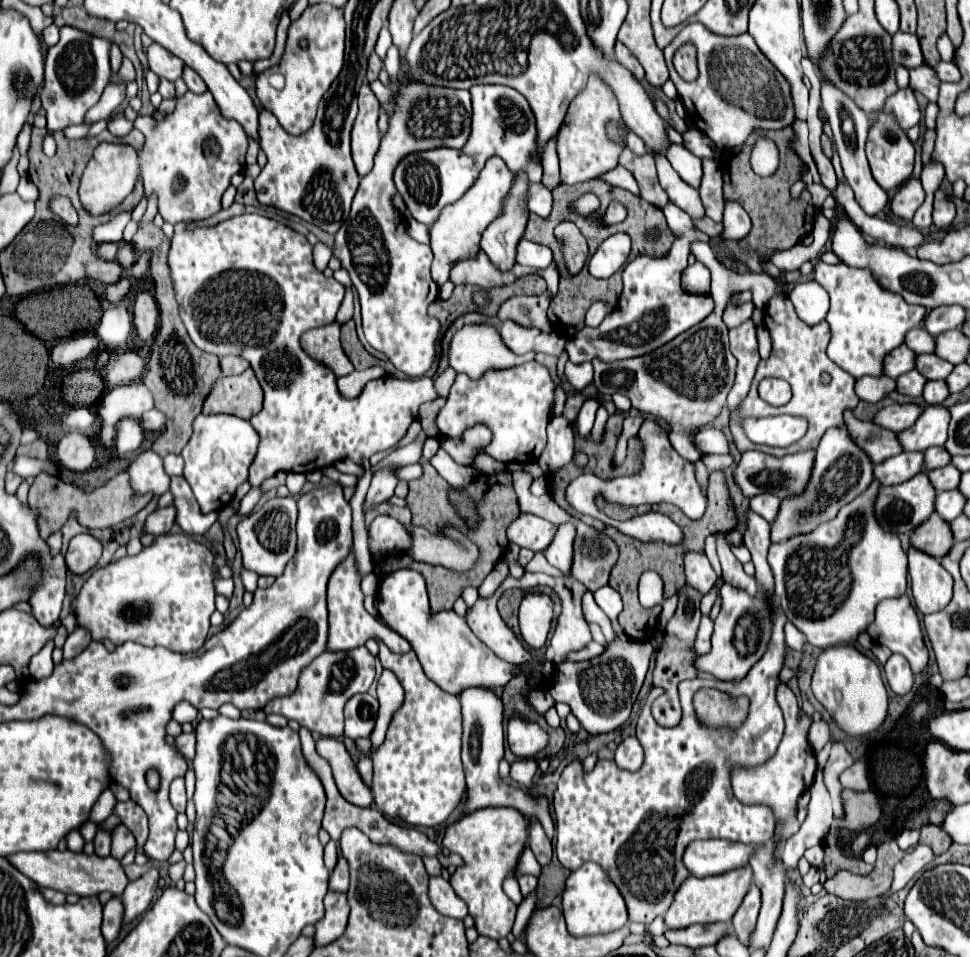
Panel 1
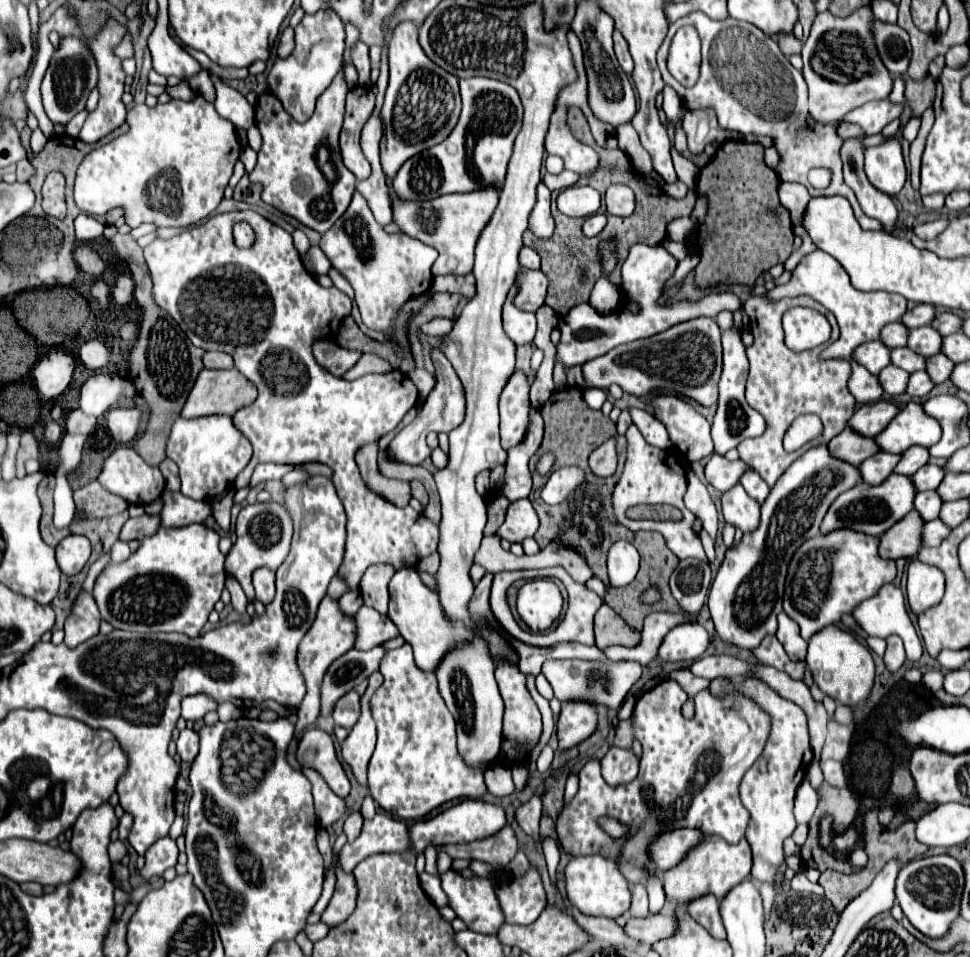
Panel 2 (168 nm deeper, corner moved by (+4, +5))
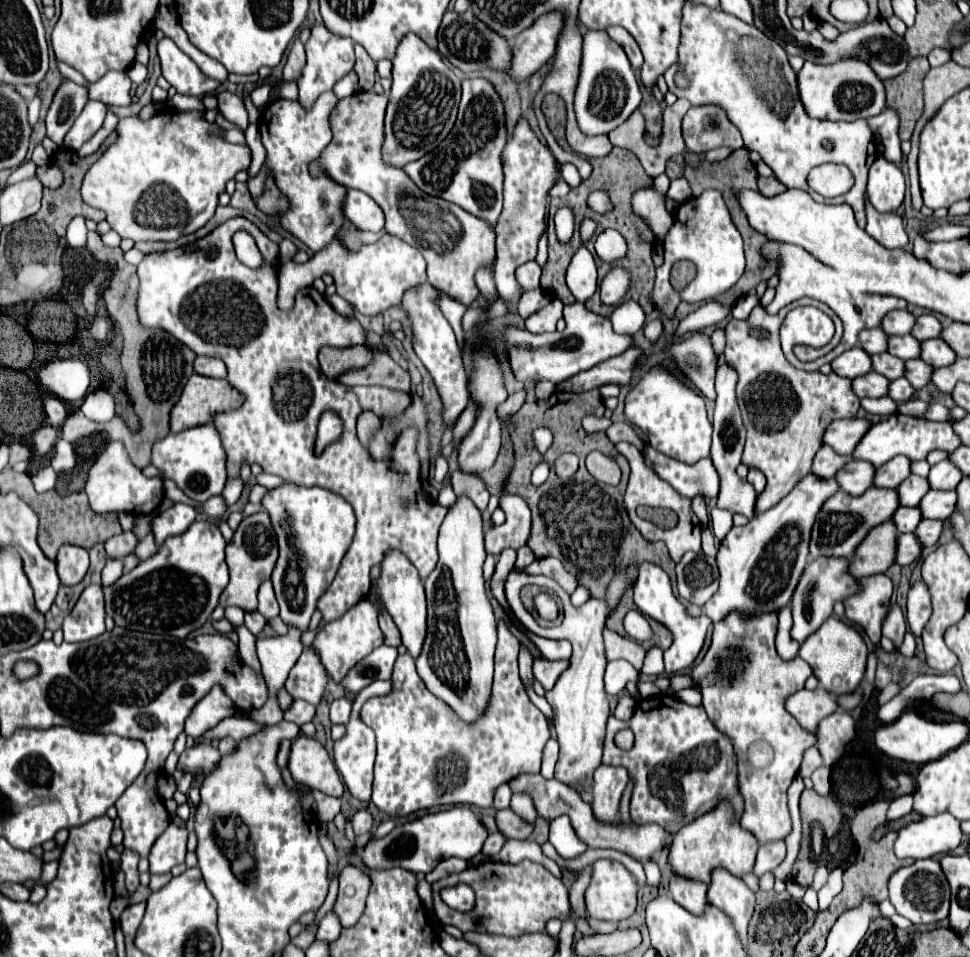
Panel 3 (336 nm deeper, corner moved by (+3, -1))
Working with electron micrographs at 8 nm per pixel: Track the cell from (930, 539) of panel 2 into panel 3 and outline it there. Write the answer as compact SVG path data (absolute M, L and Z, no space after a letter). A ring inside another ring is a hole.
M901 534L899 536L899 550L897 552L899 552L897 564L905 566L905 564L911 564L917 558L921 558L923 546L921 546L921 542L917 542L915 534Z

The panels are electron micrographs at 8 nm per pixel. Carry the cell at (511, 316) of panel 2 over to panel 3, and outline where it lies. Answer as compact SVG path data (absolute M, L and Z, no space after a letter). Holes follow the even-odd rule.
M525 118L515 128L515 134L507 142L503 150L503 172L505 172L505 206L501 218L495 226L497 232L497 264L495 264L495 282L499 296L507 304L509 314L517 314L517 304L523 294L515 270L533 260L537 254L537 242L541 232L545 230L545 212L547 212L547 196L551 186L559 180L559 168L551 152L537 140L531 132Z

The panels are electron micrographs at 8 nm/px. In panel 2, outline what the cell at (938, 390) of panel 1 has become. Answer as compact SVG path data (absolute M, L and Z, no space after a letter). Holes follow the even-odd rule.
M914 372L914 374L910 374L908 380L910 382L908 382L908 388L906 388L906 394L910 394L912 398L924 398L934 386L926 372Z

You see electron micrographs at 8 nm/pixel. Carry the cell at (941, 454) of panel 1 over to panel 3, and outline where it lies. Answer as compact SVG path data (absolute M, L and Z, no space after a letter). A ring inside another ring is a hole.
M897 456L897 458L889 460L885 466L877 468L875 486L897 488L909 474L911 474L911 462L909 462L909 458Z

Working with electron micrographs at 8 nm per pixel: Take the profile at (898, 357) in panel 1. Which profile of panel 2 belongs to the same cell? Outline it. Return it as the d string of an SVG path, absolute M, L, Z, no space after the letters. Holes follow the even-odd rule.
M880 340L860 344L860 348L854 350L852 360L864 366L870 374L878 374L884 366L890 364L890 350L884 344L880 344Z

